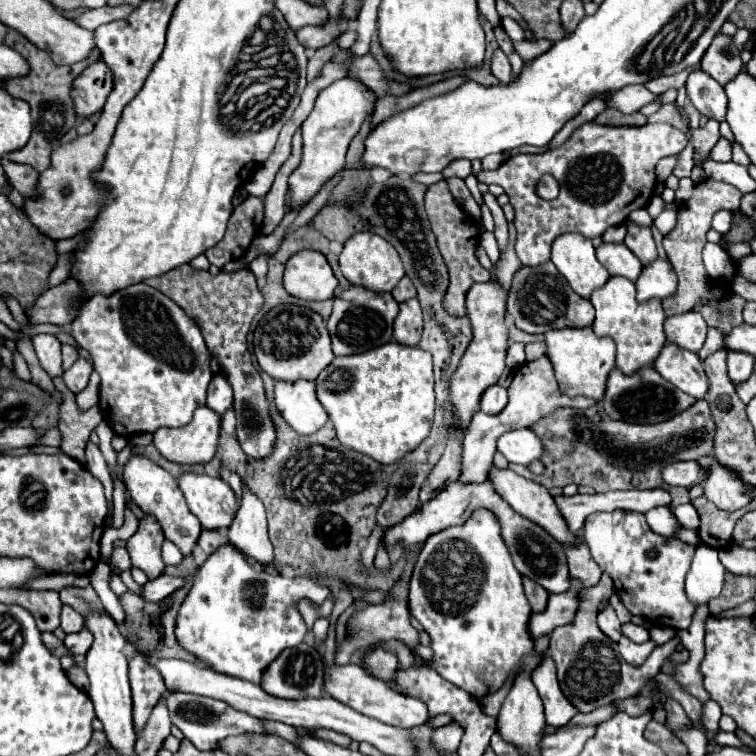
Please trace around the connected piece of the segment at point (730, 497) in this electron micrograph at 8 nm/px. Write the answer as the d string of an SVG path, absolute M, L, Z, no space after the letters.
M718 462L710 466L710 476L704 486L704 496L708 496L718 508L734 512L750 502L746 482L734 474L722 468Z

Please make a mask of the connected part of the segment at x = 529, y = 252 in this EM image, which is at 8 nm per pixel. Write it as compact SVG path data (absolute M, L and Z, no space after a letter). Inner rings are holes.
M594 122L582 124L560 148L542 152L542 154L518 154L502 162L500 168L480 172L476 178L484 184L498 184L510 198L510 204L516 212L514 224L518 232L516 254L524 266L540 266L550 260L552 242L566 232L580 232L584 238L592 240L602 236L610 226L624 224L632 210L644 208L654 194L656 174L654 168L660 158L680 154L686 148L686 134L670 124L646 124L640 128L628 126L600 126ZM542 176L554 176L560 184L560 194L556 200L542 200L536 194L536 186Z

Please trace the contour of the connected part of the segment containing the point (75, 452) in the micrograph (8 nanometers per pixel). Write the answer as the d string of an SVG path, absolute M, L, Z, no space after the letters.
M58 376L54 380L56 388L62 392L62 406L60 406L60 432L62 432L62 452L78 462L86 462L84 446L90 438L90 432L104 420L100 408L92 408L88 412L80 412L74 400L74 394L64 388L64 380Z

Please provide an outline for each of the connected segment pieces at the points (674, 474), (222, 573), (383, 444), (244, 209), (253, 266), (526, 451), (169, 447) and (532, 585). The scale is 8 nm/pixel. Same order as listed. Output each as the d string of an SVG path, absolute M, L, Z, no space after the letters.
M676 462L666 466L666 470L662 472L662 478L666 480L666 484L672 484L672 486L692 486L698 482L700 470L702 468L698 462Z
M228 542L196 570L192 588L178 612L176 638L216 672L260 684L264 668L282 650L304 642L308 628L296 602L300 598L324 602L328 596L330 590L314 580L268 572L260 564L252 564Z
M390 342L354 356L338 356L316 378L316 396L334 422L340 444L372 456L380 464L396 464L408 452L416 450L430 434L436 408L432 356L418 346L402 346L398 342Z
M248 196L238 208L234 208L228 220L226 234L220 240L220 244L204 252L204 256L212 266L222 268L224 264L240 260L244 256L252 238L256 236L256 232L260 232L262 218L264 218L262 210L264 210L262 198L256 196Z
M258 254L258 256L256 256L252 262L250 262L250 270L254 272L254 276L256 276L256 278L262 278L262 276L266 276L266 272L268 272L266 260L268 260L268 256L264 256L264 254Z
M522 428L502 434L498 438L498 450L506 456L508 462L528 466L534 460L542 458L544 444L530 428Z
M200 406L194 418L180 428L158 428L154 446L168 460L178 464L198 464L214 458L220 442L220 416L208 406Z
M522 576L524 582L524 592L528 596L528 602L532 606L534 612L542 612L546 608L546 600L548 600L548 592L544 588L540 588L540 584L536 584L534 580L528 580L526 576Z

